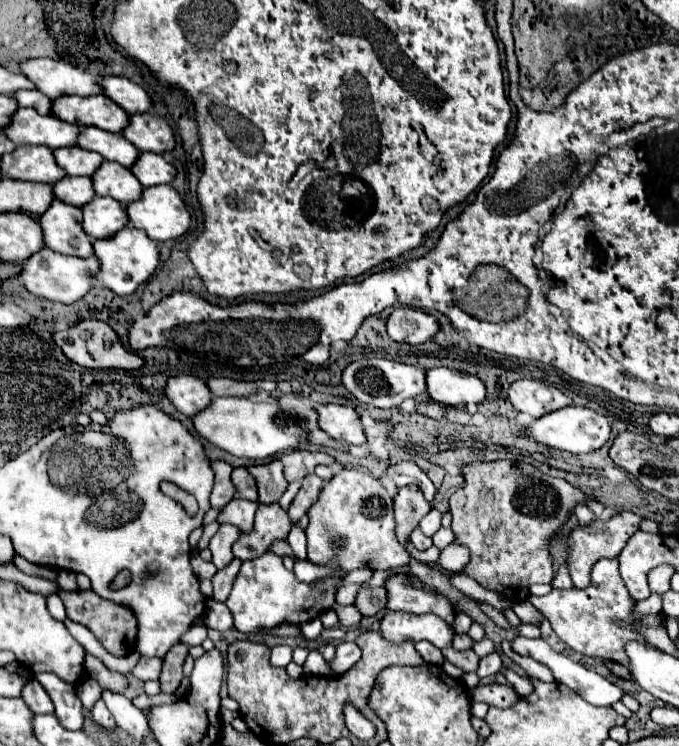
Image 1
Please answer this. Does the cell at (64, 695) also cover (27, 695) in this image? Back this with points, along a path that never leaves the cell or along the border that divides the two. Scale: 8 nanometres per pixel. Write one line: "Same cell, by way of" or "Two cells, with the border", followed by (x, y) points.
Two cells, with the border (34, 679), (36, 679), (44, 687), (44, 690), (46, 690), (47, 695), (50, 696), (50, 698), (52, 699), (55, 708), (54, 713)

